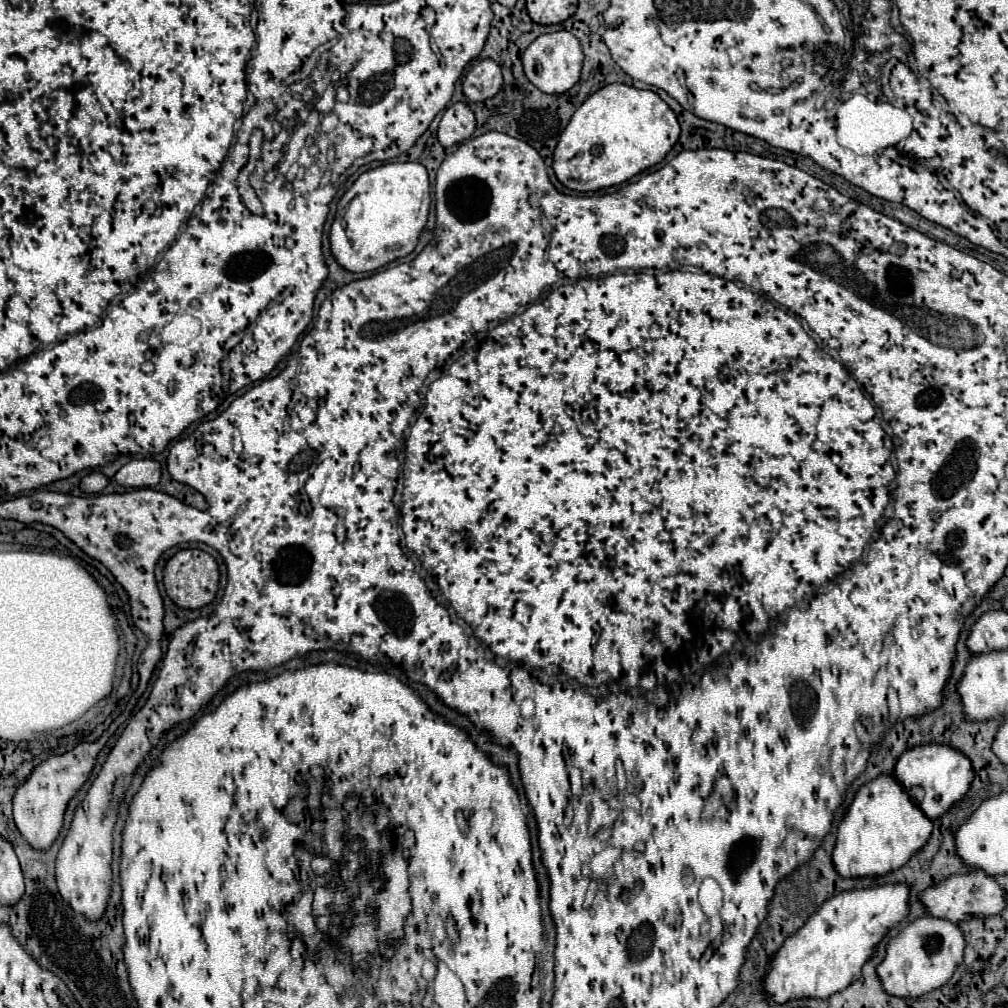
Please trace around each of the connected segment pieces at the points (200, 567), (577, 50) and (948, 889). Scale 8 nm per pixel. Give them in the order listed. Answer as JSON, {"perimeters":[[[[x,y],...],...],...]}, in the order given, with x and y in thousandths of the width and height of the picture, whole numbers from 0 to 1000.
{"perimeters":[[[[181,545],[163,563],[165,588],[177,602],[183,604],[198,604],[210,598],[216,588],[216,576],[218,576],[218,568],[212,553],[198,545]]],[[[552,31],[552,33],[540,33],[532,41],[524,45],[524,49],[518,55],[520,72],[536,90],[540,92],[560,92],[563,90],[573,78],[577,70],[579,53],[575,47],[575,41],[563,33],[563,31]]],[[[964,862],[964,866],[958,868],[944,868],[929,880],[923,880],[917,886],[913,886],[913,892],[925,910],[940,912],[944,916],[984,910],[996,904],[998,900],[998,884],[990,878],[990,874],[984,868],[976,866],[974,862]]]]}

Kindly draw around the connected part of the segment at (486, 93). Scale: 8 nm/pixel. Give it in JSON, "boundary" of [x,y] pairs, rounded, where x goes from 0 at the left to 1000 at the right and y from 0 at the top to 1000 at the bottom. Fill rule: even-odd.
{"boundary":[[[478,59],[472,63],[458,80],[460,94],[464,98],[486,98],[498,86],[498,70],[492,61]]]}

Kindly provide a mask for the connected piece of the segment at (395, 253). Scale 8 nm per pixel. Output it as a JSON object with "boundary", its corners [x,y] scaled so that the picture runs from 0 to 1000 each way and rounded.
{"boundary":[[[403,160],[403,162],[383,162],[371,166],[359,172],[351,180],[351,184],[341,191],[341,195],[335,199],[333,217],[327,225],[329,253],[345,269],[351,271],[373,269],[375,265],[381,265],[387,259],[403,255],[405,251],[411,249],[415,235],[425,219],[425,209],[427,209],[427,180],[425,180],[425,170],[419,162]]]}

